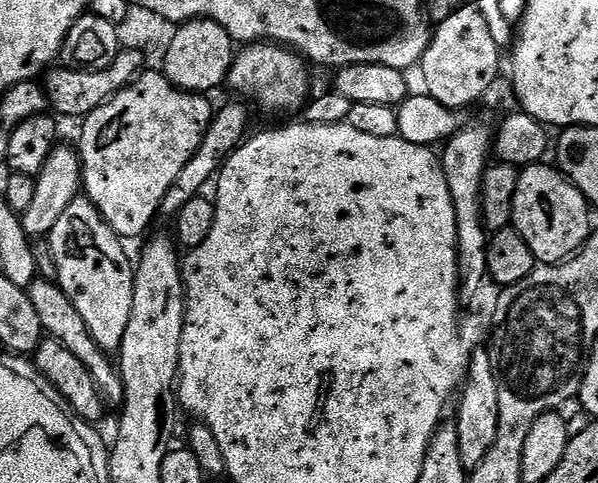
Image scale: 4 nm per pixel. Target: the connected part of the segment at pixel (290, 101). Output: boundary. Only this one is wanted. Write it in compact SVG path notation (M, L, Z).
M257 42L248 44L243 47L244 50L235 55L232 60L232 67L228 73L226 83L227 89L232 89L233 95L239 96L241 99L249 100L253 98L258 105L264 110L269 110L272 114L288 114L291 110L299 111L301 107L309 101L308 94L308 69L309 63L305 61L301 55L294 50L289 50L280 44L269 44L267 42Z

